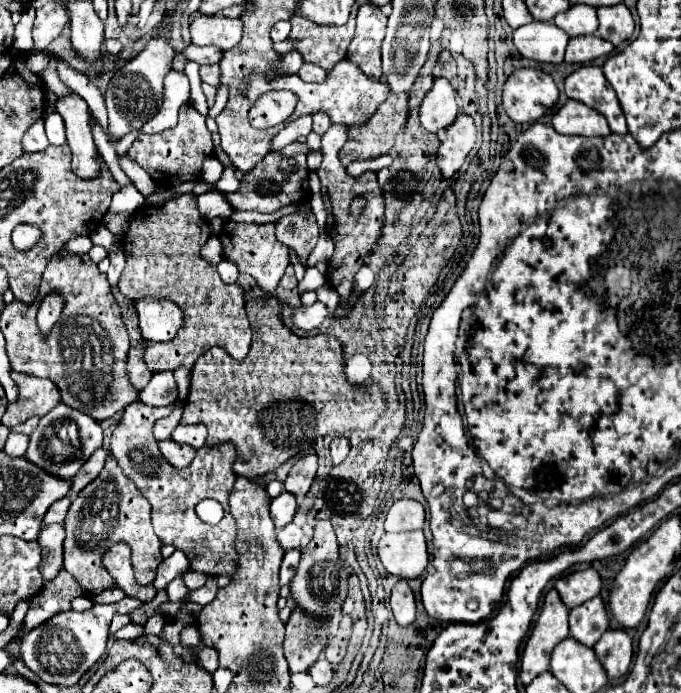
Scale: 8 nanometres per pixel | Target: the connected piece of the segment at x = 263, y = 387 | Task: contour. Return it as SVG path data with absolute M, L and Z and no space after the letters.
M256 298L246 302L246 314L252 328L252 346L244 360L234 360L224 348L210 348L192 368L192 384L184 406L182 424L202 422L208 428L208 446L232 442L236 446L234 472L254 480L268 474L292 458L292 450L308 450L312 436L350 436L354 432L372 430L382 412L386 412L386 396L380 384L350 384L344 372L344 350L336 336L296 336L280 320L278 298Z

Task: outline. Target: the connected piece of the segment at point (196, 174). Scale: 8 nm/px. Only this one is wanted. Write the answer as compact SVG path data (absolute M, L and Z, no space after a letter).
M184 104L180 108L180 116L178 116L178 124L170 130L164 130L162 134L142 134L128 150L130 158L134 158L150 176L152 180L156 180L158 186L164 188L172 188L180 182L162 182L168 180L172 176L180 176L182 182L186 180L198 180L200 178L200 170L202 170L202 162L212 154L212 138L210 132L206 128L206 118L196 112L190 104Z

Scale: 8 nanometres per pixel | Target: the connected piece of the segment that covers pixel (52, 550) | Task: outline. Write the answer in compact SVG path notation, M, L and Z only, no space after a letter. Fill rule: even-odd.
M50 524L40 530L38 536L38 544L42 550L40 574L44 580L54 580L54 576L62 570L62 542L64 542L62 524Z

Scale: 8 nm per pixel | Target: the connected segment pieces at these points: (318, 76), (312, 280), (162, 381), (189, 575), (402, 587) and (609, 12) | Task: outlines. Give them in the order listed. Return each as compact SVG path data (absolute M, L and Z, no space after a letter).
M304 64L298 72L304 82L322 82L326 78L326 70L318 68L318 64Z
M308 266L306 268L306 276L304 276L304 280L298 284L298 288L300 288L300 294L304 294L304 292L308 292L308 290L316 290L316 288L320 288L324 282L322 282L322 274L314 268L314 266Z
M154 372L152 380L138 394L138 398L148 406L168 406L178 398L178 386L172 372Z
M190 570L190 572L186 572L186 574L182 576L182 580L184 580L184 584L186 584L190 590L196 590L196 588L202 588L202 586L206 584L206 574L200 574L200 572Z
M400 580L392 588L390 606L392 606L394 618L396 618L396 622L400 626L408 626L408 624L412 624L416 620L416 602L414 602L414 594L412 594L406 580Z
M616 4L610 8L598 8L598 20L600 20L600 36L608 42L612 42L616 48L624 46L632 34L634 34L634 20L626 4Z

